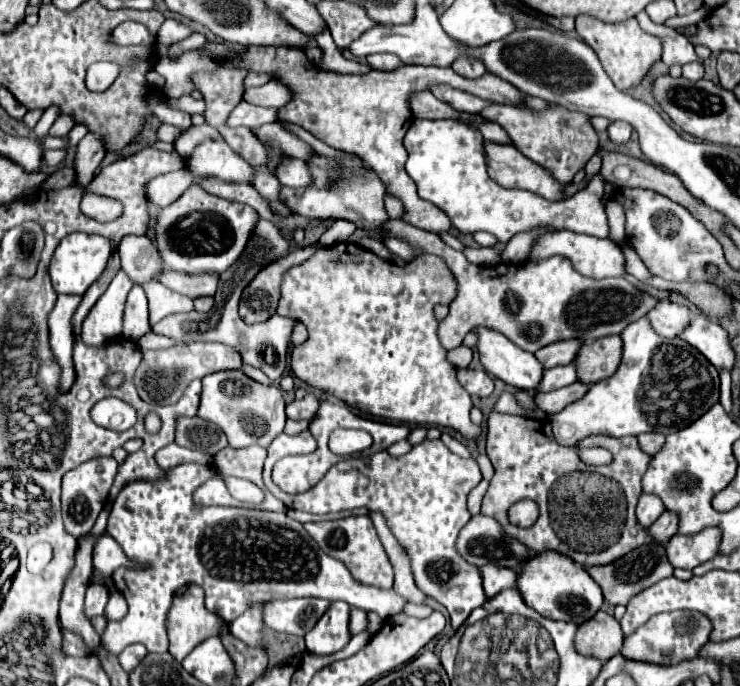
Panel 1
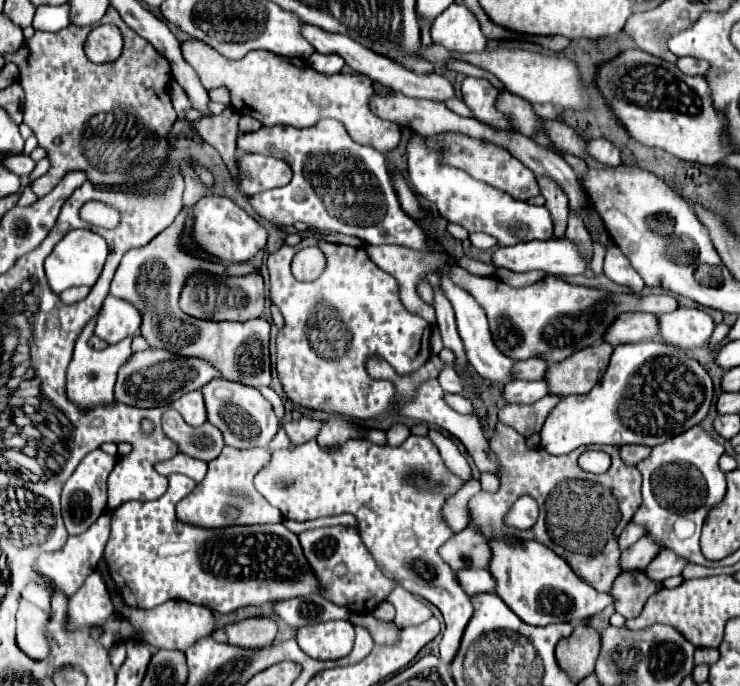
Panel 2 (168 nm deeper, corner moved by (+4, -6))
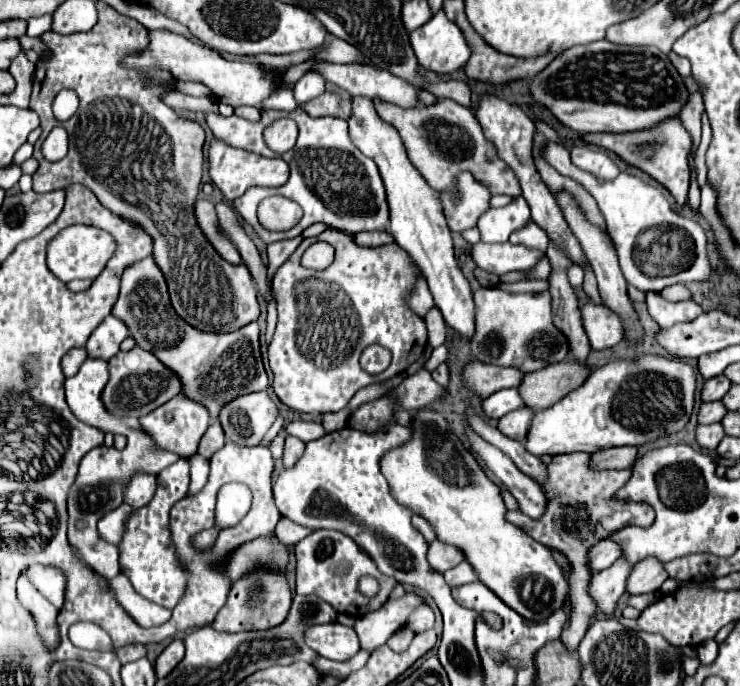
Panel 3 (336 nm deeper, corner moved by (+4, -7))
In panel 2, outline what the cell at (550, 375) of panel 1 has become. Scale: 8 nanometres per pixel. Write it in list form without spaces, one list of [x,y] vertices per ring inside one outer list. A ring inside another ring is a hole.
[[[513,381],[503,389],[503,399],[507,403],[535,403],[549,393],[547,383],[541,381]]]

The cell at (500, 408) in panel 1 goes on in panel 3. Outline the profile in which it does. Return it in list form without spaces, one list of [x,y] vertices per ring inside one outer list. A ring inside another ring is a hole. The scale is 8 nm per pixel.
[[[523,406],[523,408],[517,408],[509,414],[505,414],[501,420],[499,420],[499,430],[505,432],[505,436],[517,440],[517,442],[525,442],[525,436],[529,432],[529,424],[533,420],[533,410]]]

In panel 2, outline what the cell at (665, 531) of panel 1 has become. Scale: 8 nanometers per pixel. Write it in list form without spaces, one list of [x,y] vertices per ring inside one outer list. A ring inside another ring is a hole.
[[[641,537],[633,547],[625,549],[621,553],[621,571],[631,571],[631,569],[645,569],[653,557],[659,553],[659,545],[653,543],[649,537]]]

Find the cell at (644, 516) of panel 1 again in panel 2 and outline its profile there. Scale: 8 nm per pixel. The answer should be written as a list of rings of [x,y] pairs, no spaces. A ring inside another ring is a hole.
[[[629,523],[627,527],[625,527],[625,531],[621,533],[621,539],[619,539],[619,547],[621,547],[621,551],[625,551],[627,547],[631,547],[637,539],[641,539],[643,537],[643,527],[639,527],[639,525],[633,525],[633,523]]]

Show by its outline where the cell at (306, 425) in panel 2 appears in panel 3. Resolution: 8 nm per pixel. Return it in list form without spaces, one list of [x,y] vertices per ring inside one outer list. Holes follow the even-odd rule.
[[[287,436],[287,438],[285,438],[283,464],[285,464],[285,466],[293,466],[293,464],[301,458],[303,450],[305,450],[305,442],[303,442],[303,440],[299,440],[299,438],[295,438],[295,436]]]

